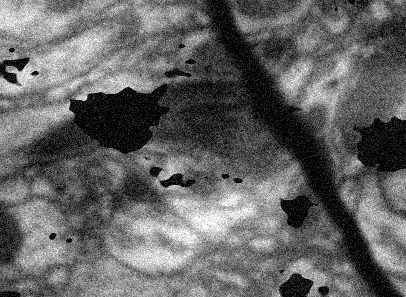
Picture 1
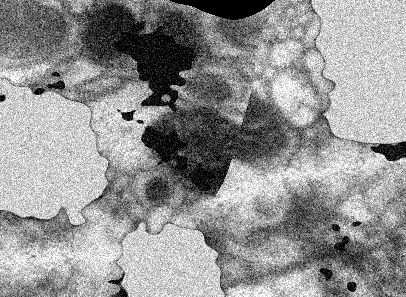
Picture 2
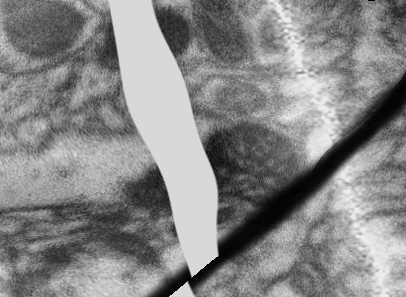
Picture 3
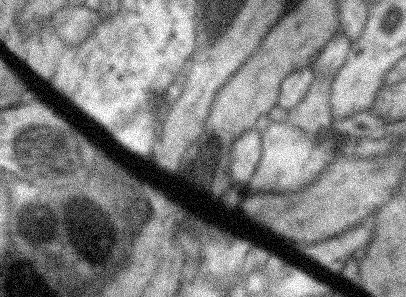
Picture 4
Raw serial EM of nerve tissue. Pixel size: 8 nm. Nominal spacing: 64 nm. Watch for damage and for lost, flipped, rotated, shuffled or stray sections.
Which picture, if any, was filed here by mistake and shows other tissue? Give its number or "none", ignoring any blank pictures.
4

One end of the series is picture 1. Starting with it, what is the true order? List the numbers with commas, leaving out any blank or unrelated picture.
1, 3, 2

